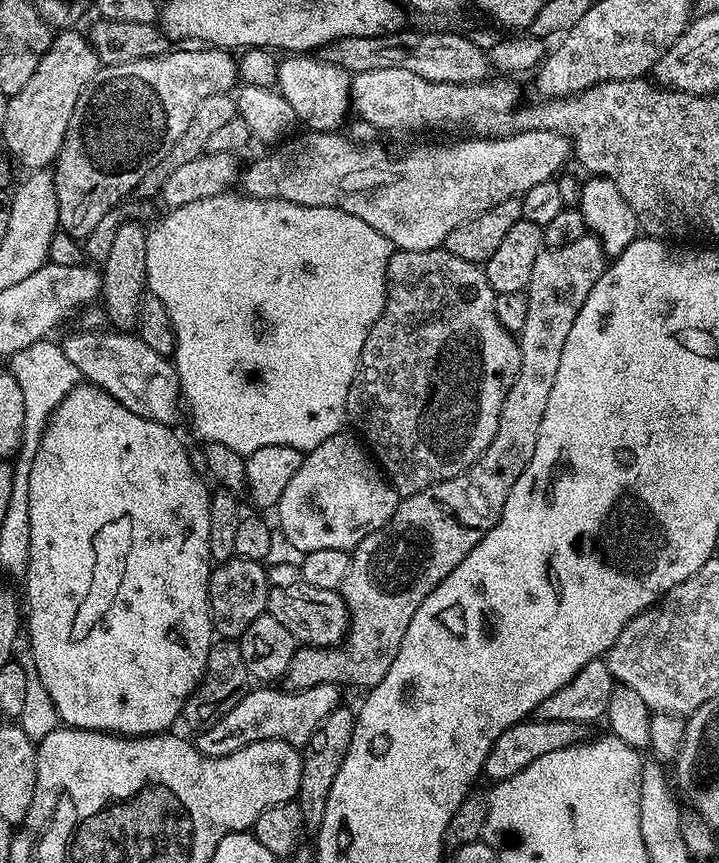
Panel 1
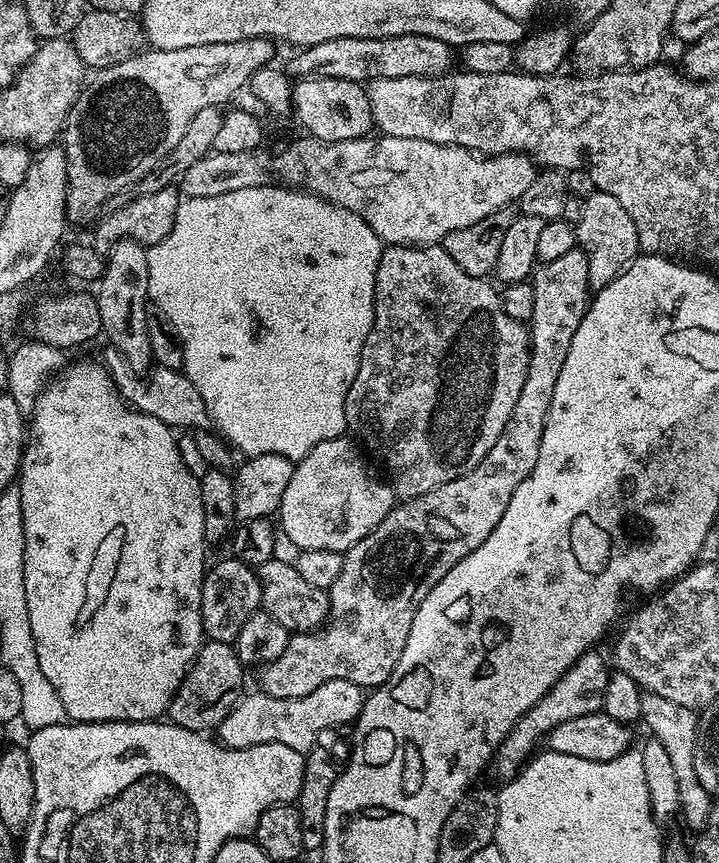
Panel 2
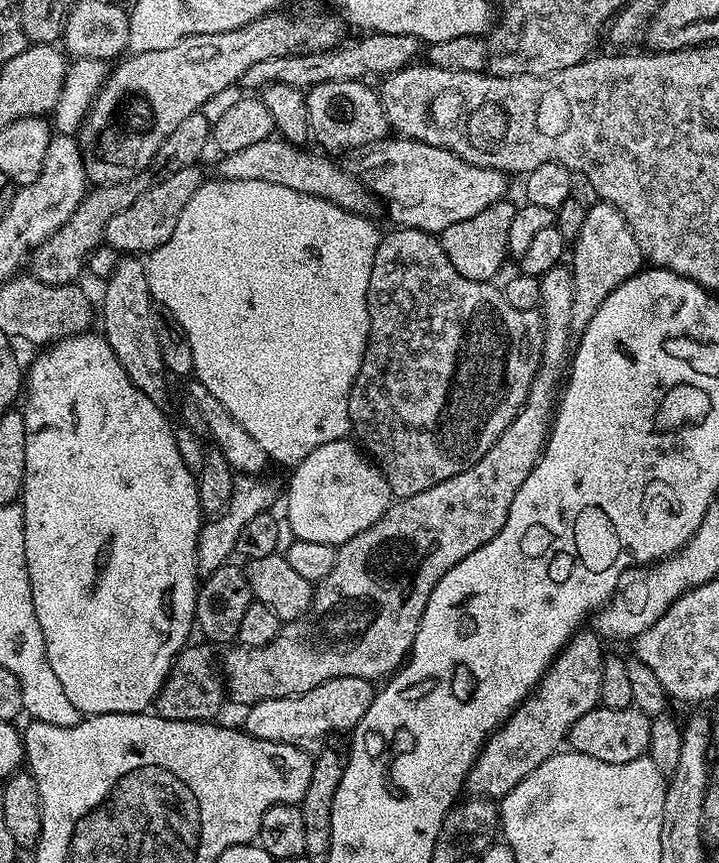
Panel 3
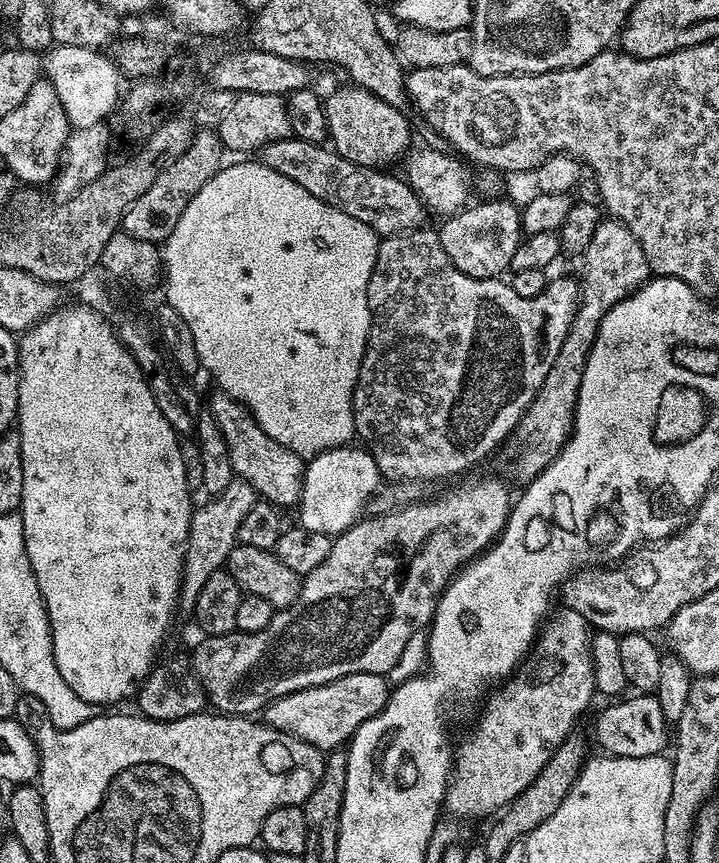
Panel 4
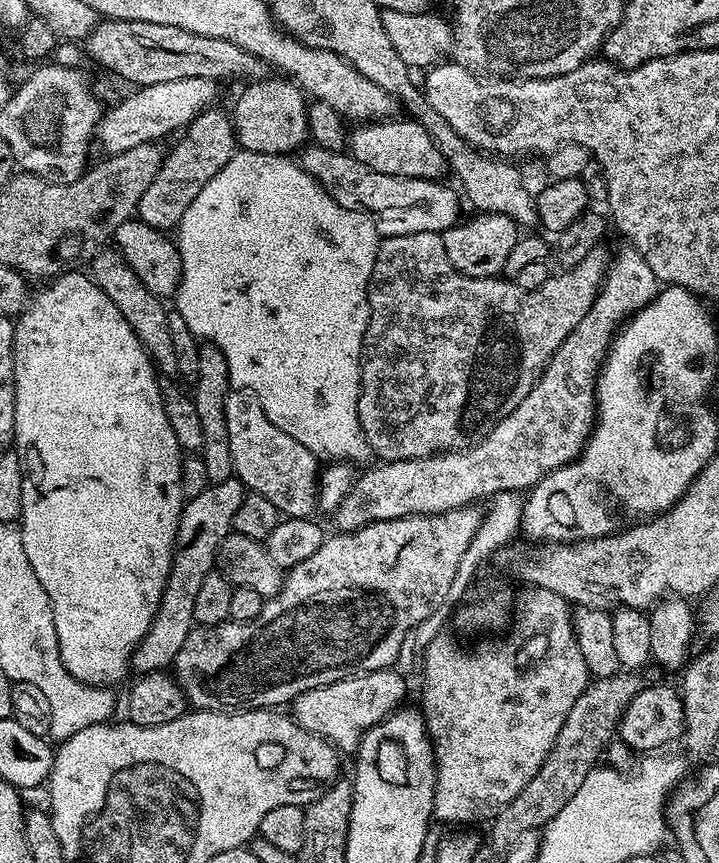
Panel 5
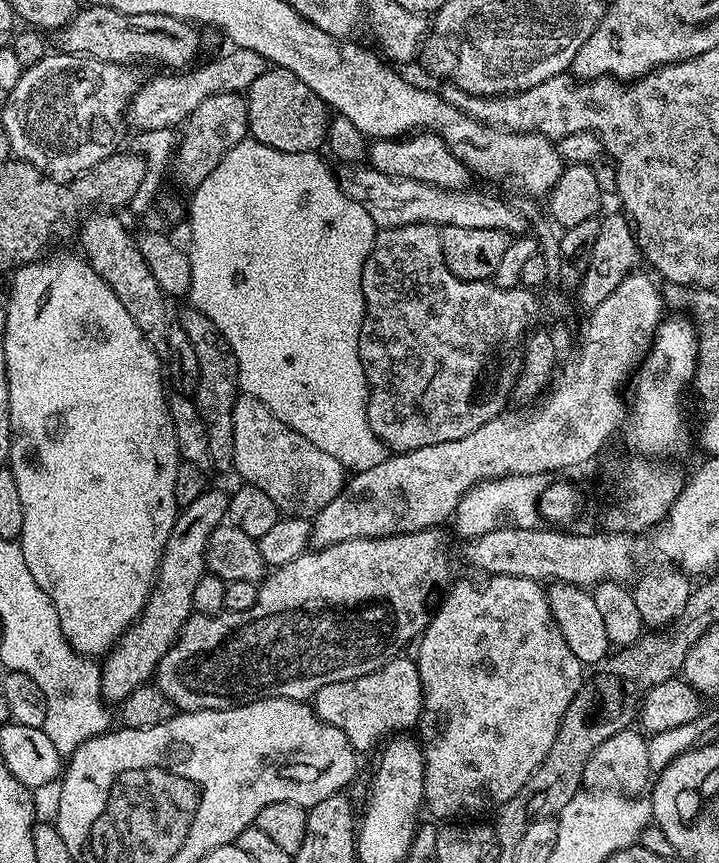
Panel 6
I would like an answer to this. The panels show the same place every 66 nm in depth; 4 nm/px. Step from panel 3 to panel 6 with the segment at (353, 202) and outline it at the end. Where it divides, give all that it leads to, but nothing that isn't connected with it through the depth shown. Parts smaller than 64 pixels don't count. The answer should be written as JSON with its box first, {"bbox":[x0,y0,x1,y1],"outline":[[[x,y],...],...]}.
{"bbox":[342,166,530,238],"outline":[[[348,166],[342,172],[342,187],[354,202],[358,202],[370,214],[377,229],[397,228],[411,224],[433,226],[470,226],[474,230],[502,230],[515,238],[525,235],[530,220],[512,204],[506,204],[494,196],[483,196],[480,192],[465,190],[454,192],[432,187],[417,180],[402,180],[382,174],[371,166]]]}

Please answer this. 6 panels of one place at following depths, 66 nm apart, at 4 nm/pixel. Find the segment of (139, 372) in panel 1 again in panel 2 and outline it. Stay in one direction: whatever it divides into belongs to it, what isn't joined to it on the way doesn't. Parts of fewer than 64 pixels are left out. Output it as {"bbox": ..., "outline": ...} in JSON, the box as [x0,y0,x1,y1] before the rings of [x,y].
{"bbox":[102,347,210,430],"outline":[[[105,347],[102,363],[112,375],[112,381],[116,383],[120,395],[136,409],[137,412],[144,412],[147,416],[158,418],[163,424],[175,425],[175,420],[181,420],[184,424],[189,424],[189,429],[195,430],[203,428],[209,423],[210,417],[206,406],[202,402],[202,394],[190,382],[190,378],[185,376],[183,371],[175,368],[153,367],[147,374],[137,374],[128,370],[128,363],[122,358],[122,354],[115,348]]]}

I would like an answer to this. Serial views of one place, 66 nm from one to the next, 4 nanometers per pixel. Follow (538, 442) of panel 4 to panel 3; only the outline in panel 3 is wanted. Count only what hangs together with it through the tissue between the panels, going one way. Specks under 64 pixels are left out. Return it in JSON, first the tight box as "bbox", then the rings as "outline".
{"bbox":[570,202,646,333],"outline":[[[596,202],[586,214],[586,222],[582,222],[582,230],[574,237],[574,247],[570,252],[570,271],[574,282],[574,306],[572,307],[572,331],[584,333],[590,318],[610,298],[610,294],[622,282],[629,280],[636,272],[645,267],[646,261],[638,246],[638,238],[634,238],[634,230],[626,222],[626,218],[614,205]]]}

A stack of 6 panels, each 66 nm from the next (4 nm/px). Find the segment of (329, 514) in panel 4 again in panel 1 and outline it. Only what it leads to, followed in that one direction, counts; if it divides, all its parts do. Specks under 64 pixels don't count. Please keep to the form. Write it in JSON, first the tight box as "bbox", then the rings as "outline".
{"bbox":[278,434,398,553],"outline":[[[341,434],[326,438],[326,442],[305,455],[298,474],[294,474],[294,478],[290,478],[290,486],[282,490],[278,505],[280,528],[285,538],[297,548],[297,553],[343,548],[351,550],[358,542],[362,542],[362,538],[374,534],[374,530],[382,527],[394,514],[398,503],[396,489],[382,475],[373,457],[362,447],[361,441],[355,435],[352,436]]]}

